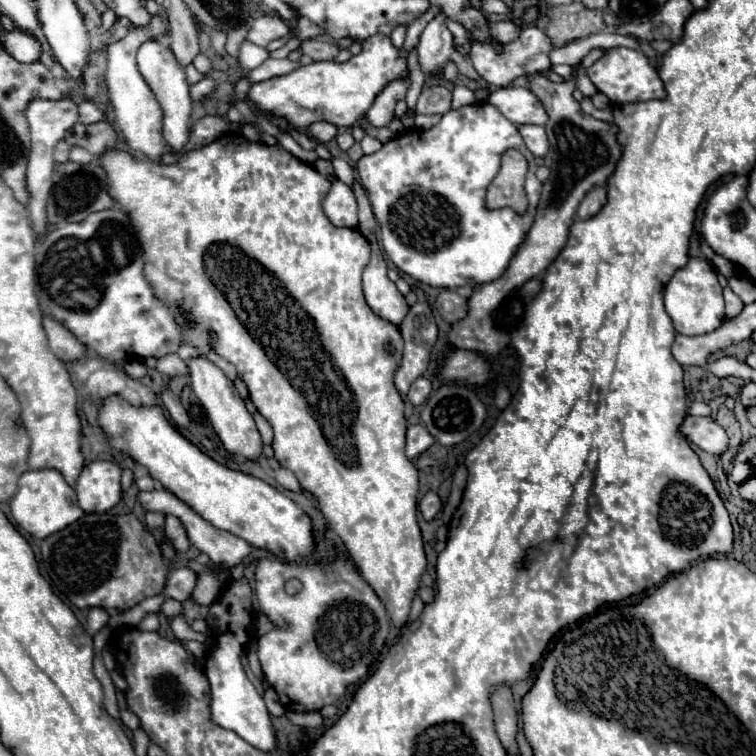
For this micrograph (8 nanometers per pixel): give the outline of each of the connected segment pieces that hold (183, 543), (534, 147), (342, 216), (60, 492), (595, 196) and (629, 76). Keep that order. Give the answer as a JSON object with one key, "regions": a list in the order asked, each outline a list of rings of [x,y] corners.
{"regions":[[[[167,517],[165,519],[165,539],[175,547],[177,553],[185,553],[189,549],[189,539],[185,535],[185,529],[177,517]]],[[[523,125],[523,127],[519,127],[519,133],[523,135],[527,149],[535,157],[543,157],[549,151],[549,141],[547,141],[545,127],[539,127],[539,125]]],[[[339,179],[333,181],[333,187],[323,201],[325,215],[329,221],[337,227],[357,227],[357,201],[345,183],[339,183]]],[[[39,469],[39,471],[25,471],[19,477],[17,493],[11,499],[11,515],[21,531],[27,531],[37,539],[45,539],[47,535],[53,535],[55,531],[61,531],[63,527],[75,523],[75,519],[79,519],[83,511],[75,501],[73,487],[65,483],[59,471]]],[[[593,187],[593,189],[583,197],[583,201],[579,203],[577,215],[579,215],[581,219],[587,219],[587,217],[595,215],[595,213],[605,205],[605,201],[607,201],[607,191],[605,191],[605,187]]],[[[613,47],[603,55],[599,61],[595,61],[589,69],[589,79],[601,91],[603,95],[609,97],[611,103],[631,103],[631,101],[647,101],[647,99],[663,99],[663,83],[655,71],[655,67],[649,65],[647,57],[635,49],[627,47]]]]}

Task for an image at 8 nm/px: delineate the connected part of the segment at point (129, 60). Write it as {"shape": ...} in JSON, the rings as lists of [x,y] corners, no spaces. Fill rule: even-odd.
{"shape":[[[151,15],[149,25],[145,27],[133,27],[125,33],[123,39],[111,43],[107,47],[107,73],[105,73],[105,81],[107,81],[107,89],[109,89],[109,99],[111,105],[115,109],[115,121],[127,141],[127,145],[133,151],[141,151],[145,157],[157,161],[161,157],[161,153],[167,149],[163,133],[161,133],[161,119],[163,119],[163,111],[151,91],[151,87],[147,87],[145,79],[139,75],[137,63],[135,63],[135,55],[137,49],[147,43],[147,41],[159,41],[161,37],[165,37],[169,33],[169,23],[165,17],[161,15]]]}

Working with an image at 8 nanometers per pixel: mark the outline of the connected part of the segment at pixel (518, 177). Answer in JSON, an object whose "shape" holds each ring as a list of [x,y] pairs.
{"shape":[[[507,149],[501,157],[501,169],[487,189],[487,207],[489,209],[509,207],[515,213],[525,215],[527,211],[527,197],[523,189],[525,173],[527,173],[525,157],[515,149]]]}

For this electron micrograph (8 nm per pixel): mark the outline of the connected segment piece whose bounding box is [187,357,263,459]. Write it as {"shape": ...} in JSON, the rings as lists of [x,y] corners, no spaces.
{"shape":[[[191,357],[187,361],[187,367],[189,367],[189,379],[191,379],[191,389],[193,393],[199,397],[201,405],[205,407],[207,411],[207,417],[213,425],[213,429],[217,431],[219,439],[223,441],[225,449],[229,453],[239,453],[239,455],[245,455],[247,459],[257,459],[259,453],[261,453],[261,437],[259,437],[259,431],[255,427],[255,421],[253,417],[249,415],[247,407],[245,407],[245,401],[239,397],[233,381],[229,381],[225,377],[225,373],[215,365],[211,363],[207,357]]]}

